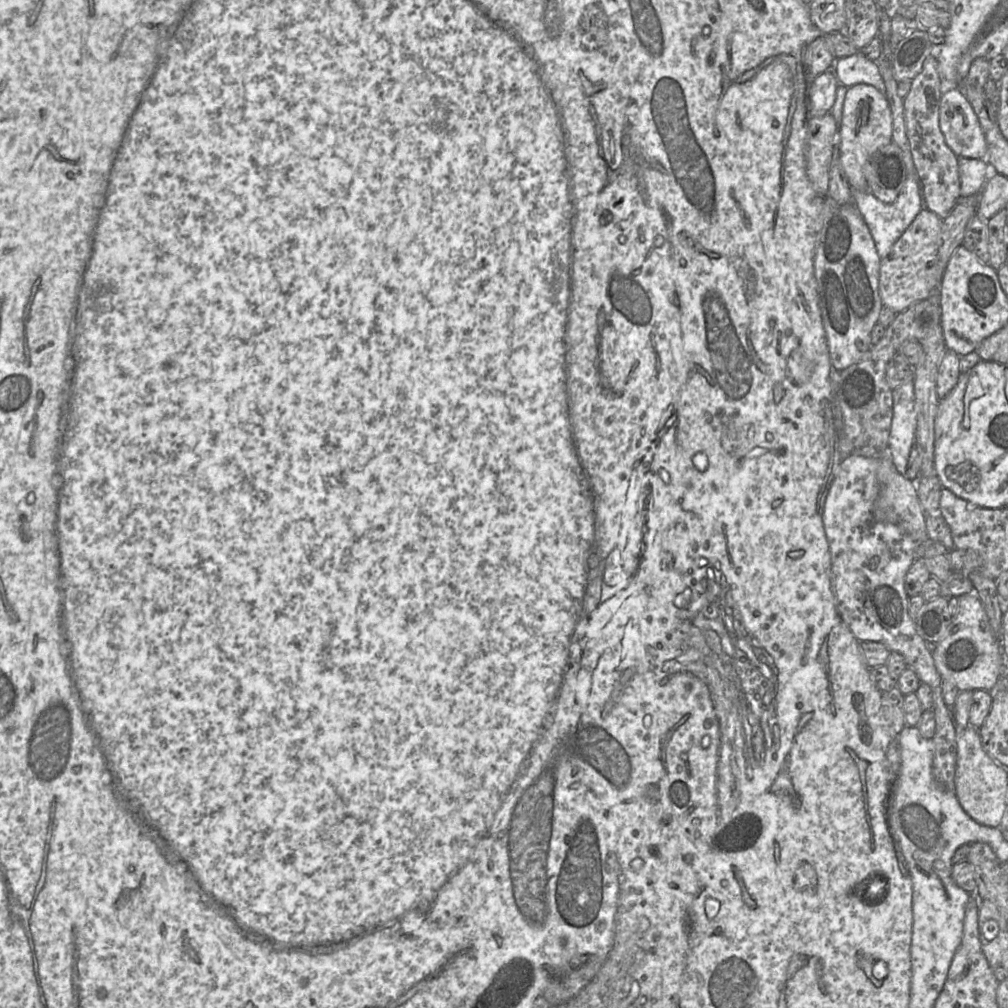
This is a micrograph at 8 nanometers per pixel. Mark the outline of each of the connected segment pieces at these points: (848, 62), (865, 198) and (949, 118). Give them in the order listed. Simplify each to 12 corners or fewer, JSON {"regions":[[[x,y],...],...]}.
{"regions":[[[861,52],[836,59],[831,114],[838,126],[846,92],[868,84],[885,95],[875,61]],[[916,170],[893,203],[852,189],[880,259],[924,208]],[[960,87],[943,94],[939,125],[959,158],[986,158],[988,147]]]}

